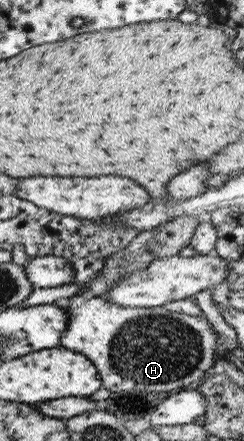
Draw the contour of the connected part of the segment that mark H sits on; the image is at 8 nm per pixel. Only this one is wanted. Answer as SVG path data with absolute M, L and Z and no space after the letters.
M87 294L74 295L58 303L68 312L68 329L62 335L60 346L82 353L90 359L101 377L102 386L108 391L162 393L191 388L201 383L204 373L210 371L212 365L222 358L218 356L218 349L225 340L218 335L205 315L193 316L167 310L165 307L120 307L106 301L104 296Z

